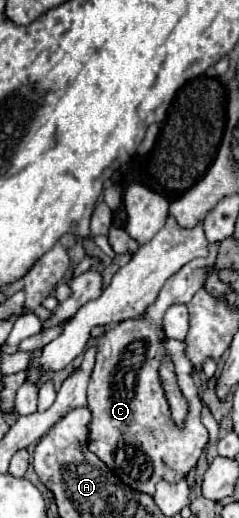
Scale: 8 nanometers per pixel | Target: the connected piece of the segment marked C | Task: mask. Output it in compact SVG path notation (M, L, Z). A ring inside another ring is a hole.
M219 243L209 245L209 257L193 259L187 263L179 273L169 277L163 285L157 301L145 309L135 319L127 319L107 331L103 337L97 339L97 361L89 381L89 409L93 413L91 433L89 433L89 449L131 489L139 489L141 493L153 495L155 485L161 481L161 455L179 455L163 459L163 479L179 481L185 477L189 469L195 466L205 441L207 429L199 419L201 413L201 399L199 389L193 379L193 365L187 361L187 345L181 341L171 341L163 333L163 313L167 307L175 303L189 303L191 297L203 287L205 281L205 267L213 267ZM163 357L169 357L175 365L177 385L183 397L189 403L187 421L183 425L175 425L171 421L171 409L167 405L167 397L163 393L163 383L159 377L159 367Z

